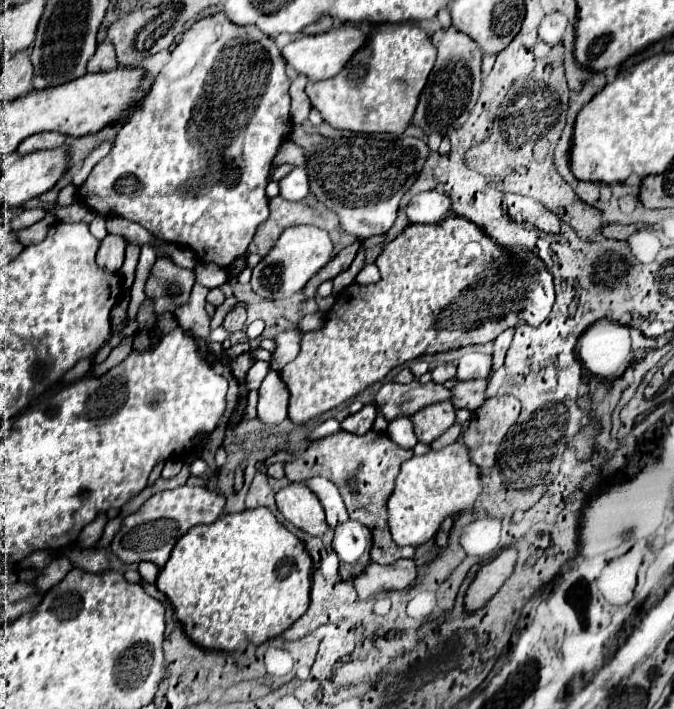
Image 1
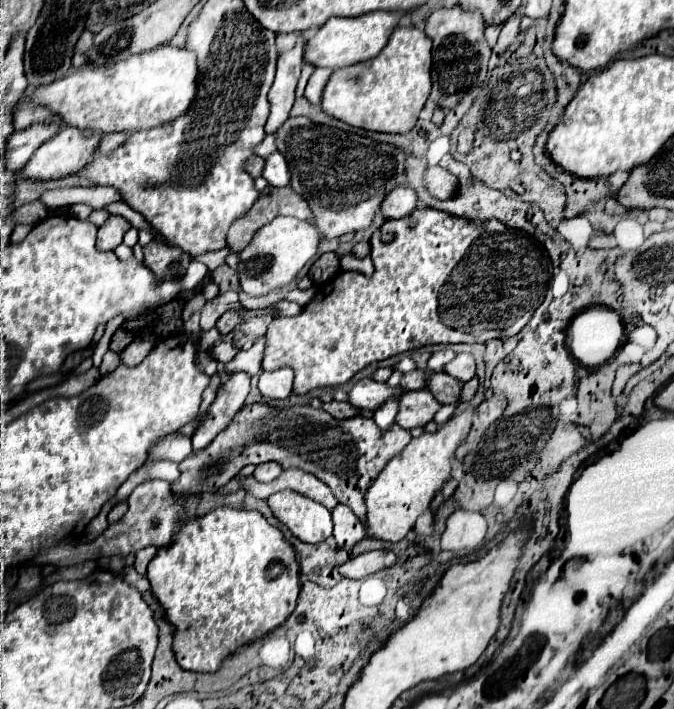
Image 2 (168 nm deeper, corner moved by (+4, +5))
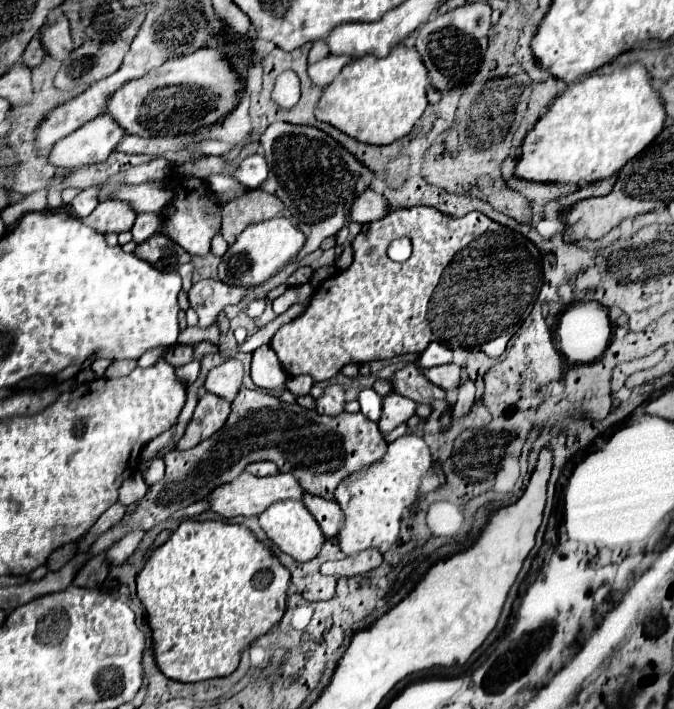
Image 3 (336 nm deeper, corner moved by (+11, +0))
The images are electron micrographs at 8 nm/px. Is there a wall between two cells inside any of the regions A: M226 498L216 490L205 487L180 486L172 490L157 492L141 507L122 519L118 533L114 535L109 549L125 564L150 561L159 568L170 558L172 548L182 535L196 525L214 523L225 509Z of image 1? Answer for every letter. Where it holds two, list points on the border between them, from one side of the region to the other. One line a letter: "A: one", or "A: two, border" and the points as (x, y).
A: one

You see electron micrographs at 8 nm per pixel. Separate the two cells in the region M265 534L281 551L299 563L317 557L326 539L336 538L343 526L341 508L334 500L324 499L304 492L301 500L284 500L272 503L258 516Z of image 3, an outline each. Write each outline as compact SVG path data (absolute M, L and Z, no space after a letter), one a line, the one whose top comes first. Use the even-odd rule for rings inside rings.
M304 492L300 500L319 523L326 539L336 538L343 526L344 518L341 508L334 500L324 499Z
M284 500L272 503L258 516L258 521L265 534L281 551L293 557L299 563L305 563L317 557L325 544L326 537L319 528L313 515L300 500Z

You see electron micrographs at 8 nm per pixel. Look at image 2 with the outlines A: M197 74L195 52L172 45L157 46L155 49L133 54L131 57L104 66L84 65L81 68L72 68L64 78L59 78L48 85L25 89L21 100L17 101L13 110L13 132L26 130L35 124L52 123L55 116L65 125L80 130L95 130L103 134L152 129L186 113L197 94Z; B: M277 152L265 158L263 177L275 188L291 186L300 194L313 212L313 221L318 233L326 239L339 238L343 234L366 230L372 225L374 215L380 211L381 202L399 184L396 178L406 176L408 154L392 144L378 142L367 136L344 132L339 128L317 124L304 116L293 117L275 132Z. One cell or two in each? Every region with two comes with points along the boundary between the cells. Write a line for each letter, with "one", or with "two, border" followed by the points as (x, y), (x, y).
A: two, border (16, 106), (24, 103), (45, 107), (54, 116)
B: two, border (277, 151), (283, 156), (288, 166), (289, 184)

